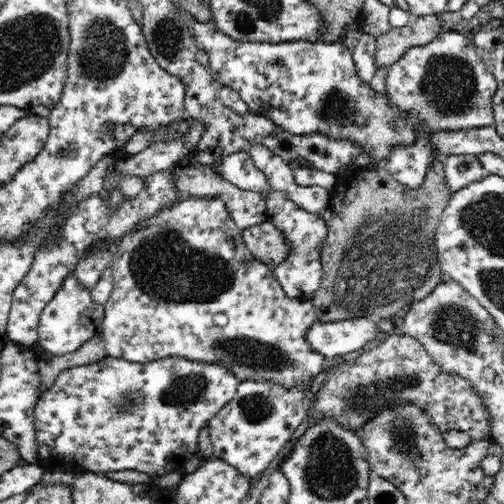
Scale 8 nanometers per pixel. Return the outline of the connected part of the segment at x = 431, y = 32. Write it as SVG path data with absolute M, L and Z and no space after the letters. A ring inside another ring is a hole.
M437 15L420 16L402 28L392 27L386 34L377 37L374 62L376 68L390 66L402 58L412 46L424 46L434 40L442 30Z

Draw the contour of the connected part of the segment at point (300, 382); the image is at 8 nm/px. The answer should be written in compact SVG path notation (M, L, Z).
M184 195L178 202L170 204L170 208L160 210L154 218L142 222L138 228L128 232L120 238L118 245L114 246L110 267L113 270L113 291L104 304L104 320L102 338L108 355L113 358L133 361L134 363L147 363L148 361L161 360L167 357L181 357L190 361L201 363L220 364L228 368L238 380L271 380L286 389L293 387L306 387L314 384L326 371L326 358L318 352L311 350L307 342L308 330L317 321L315 306L310 300L291 299L282 289L274 271L262 261L256 260L254 255L244 244L243 229L238 228L226 208L221 196L214 198L200 198L199 196Z

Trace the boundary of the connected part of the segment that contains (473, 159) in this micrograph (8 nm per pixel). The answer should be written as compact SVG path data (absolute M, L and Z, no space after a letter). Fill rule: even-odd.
M448 155L442 163L446 183L452 192L488 175L476 155Z

